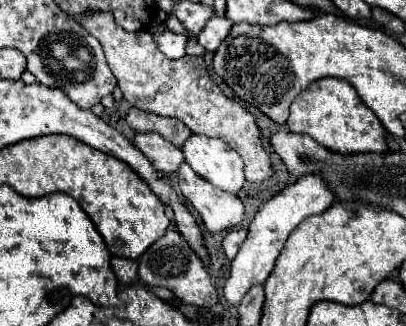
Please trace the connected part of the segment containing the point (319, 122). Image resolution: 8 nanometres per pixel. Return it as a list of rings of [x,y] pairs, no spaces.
[[[319,79],[291,103],[287,127],[293,133],[311,135],[323,147],[337,153],[385,153],[389,151],[387,131],[375,113],[363,105],[357,91],[345,79]]]

